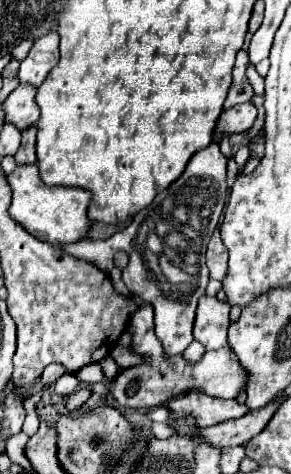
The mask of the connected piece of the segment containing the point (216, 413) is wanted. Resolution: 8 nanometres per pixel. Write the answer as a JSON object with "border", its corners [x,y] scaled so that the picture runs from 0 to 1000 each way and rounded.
{"border":[[[691,827],[615,835],[574,848],[574,861],[588,869],[574,886],[581,903],[595,903],[615,882],[649,882],[649,878],[670,886],[677,903],[704,903],[849,873],[849,857],[821,852],[814,844],[739,844]]]}

